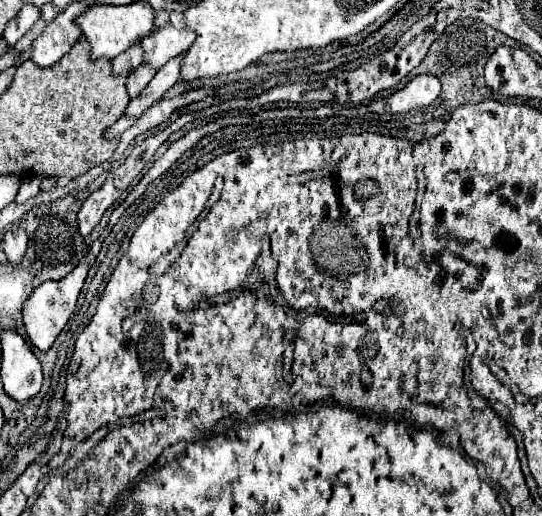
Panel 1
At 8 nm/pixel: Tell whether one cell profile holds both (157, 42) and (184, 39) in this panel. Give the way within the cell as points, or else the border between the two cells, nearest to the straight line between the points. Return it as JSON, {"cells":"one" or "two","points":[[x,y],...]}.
{"cells":"one","points":[[171,37]]}

